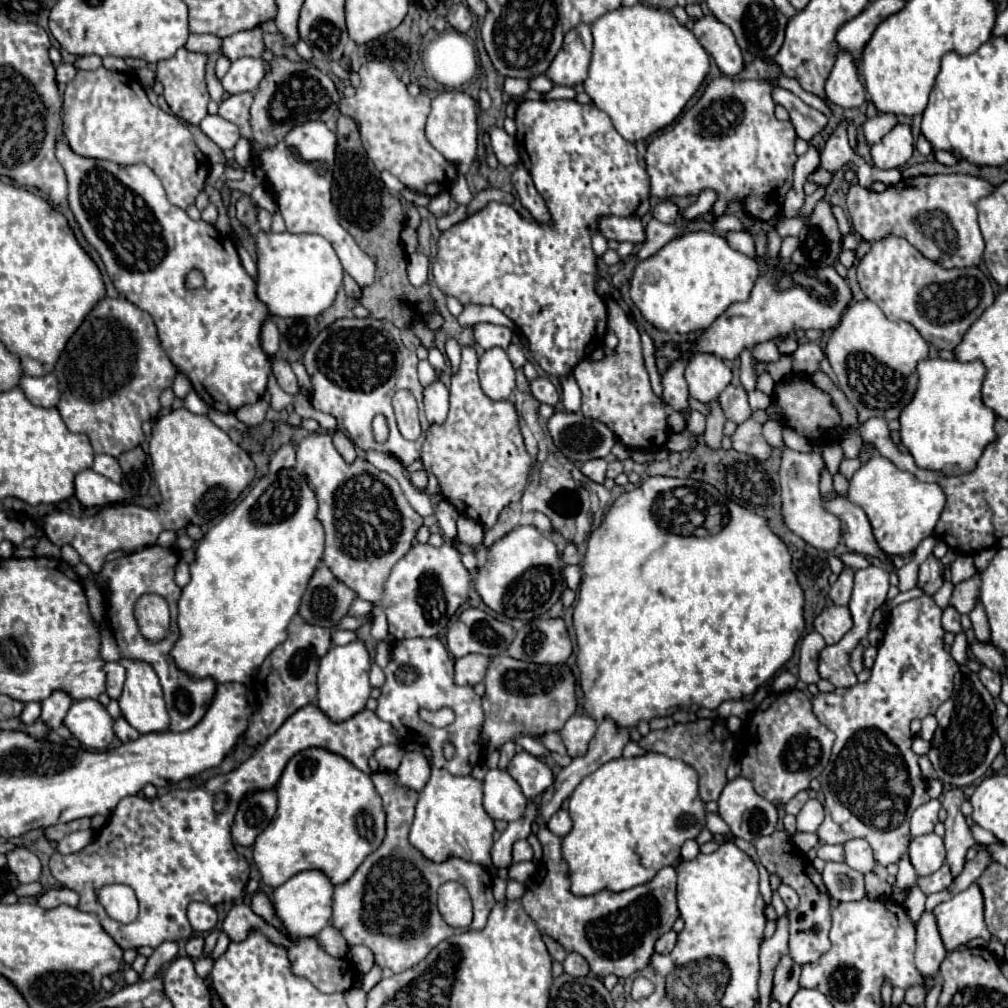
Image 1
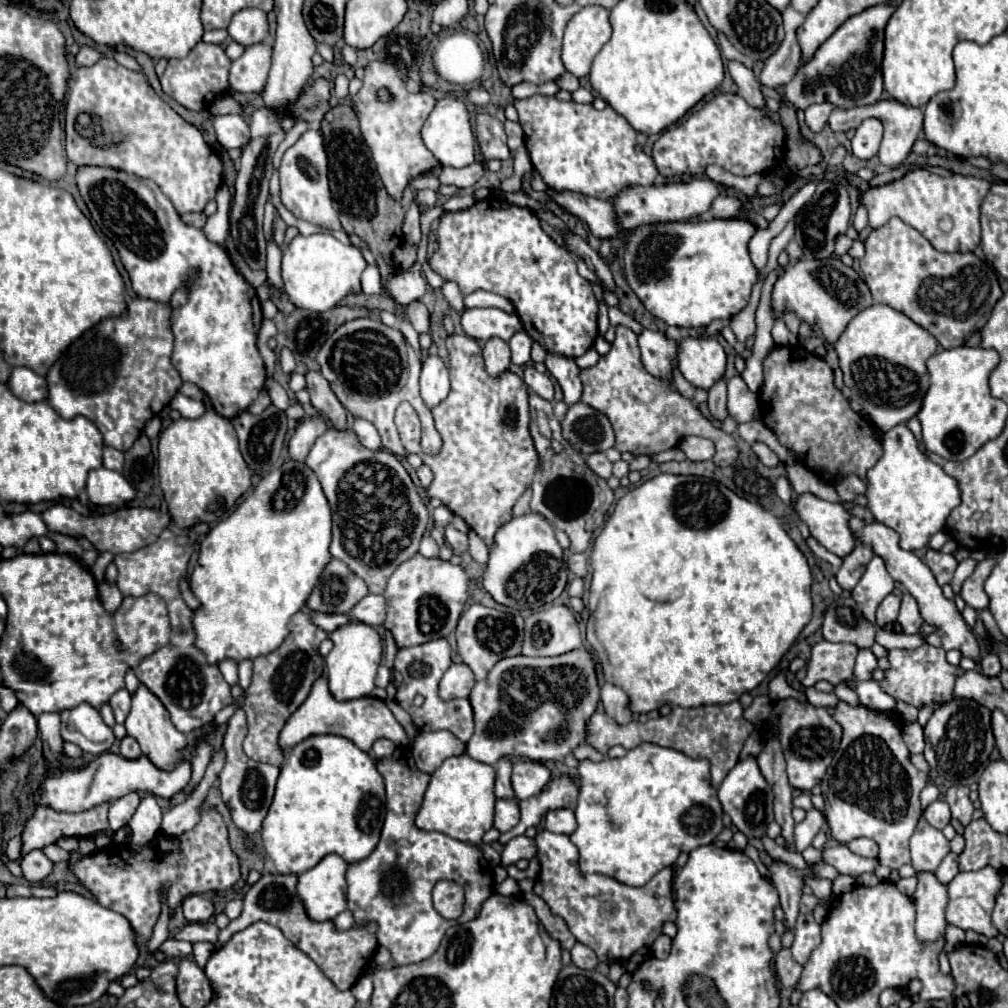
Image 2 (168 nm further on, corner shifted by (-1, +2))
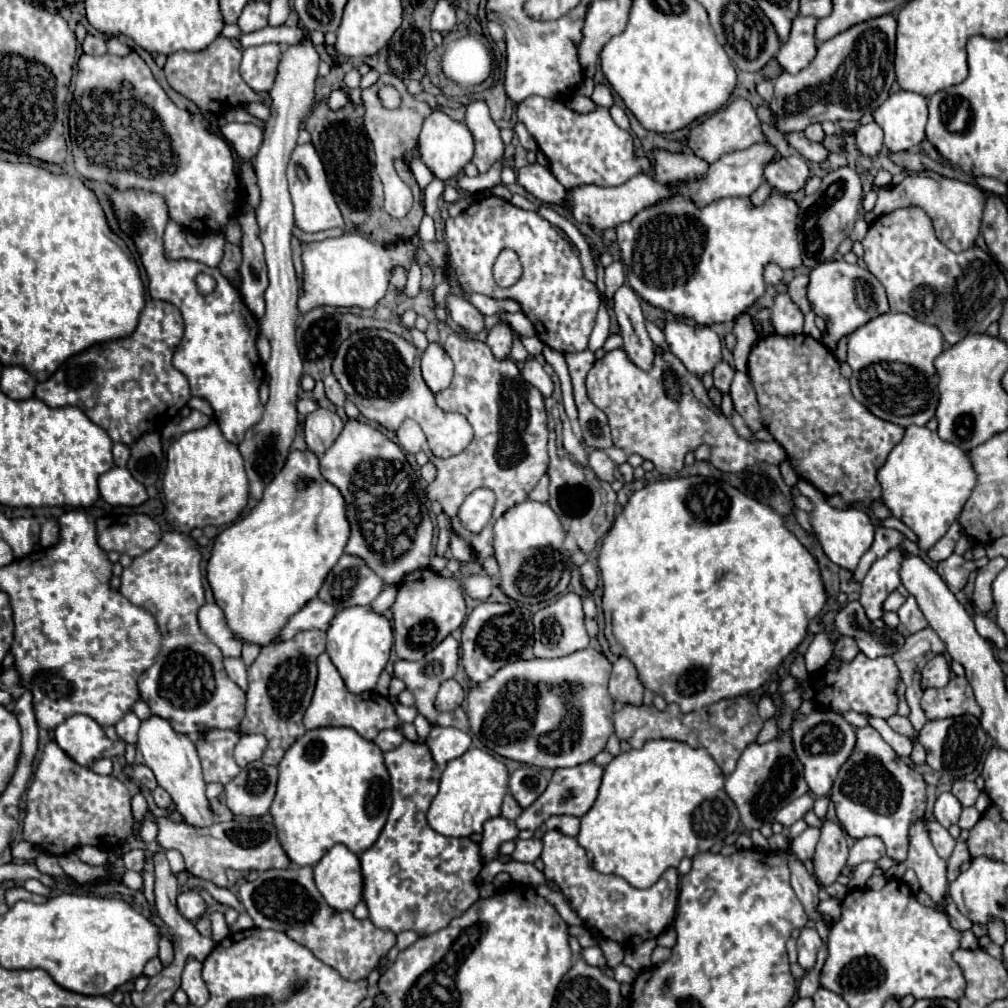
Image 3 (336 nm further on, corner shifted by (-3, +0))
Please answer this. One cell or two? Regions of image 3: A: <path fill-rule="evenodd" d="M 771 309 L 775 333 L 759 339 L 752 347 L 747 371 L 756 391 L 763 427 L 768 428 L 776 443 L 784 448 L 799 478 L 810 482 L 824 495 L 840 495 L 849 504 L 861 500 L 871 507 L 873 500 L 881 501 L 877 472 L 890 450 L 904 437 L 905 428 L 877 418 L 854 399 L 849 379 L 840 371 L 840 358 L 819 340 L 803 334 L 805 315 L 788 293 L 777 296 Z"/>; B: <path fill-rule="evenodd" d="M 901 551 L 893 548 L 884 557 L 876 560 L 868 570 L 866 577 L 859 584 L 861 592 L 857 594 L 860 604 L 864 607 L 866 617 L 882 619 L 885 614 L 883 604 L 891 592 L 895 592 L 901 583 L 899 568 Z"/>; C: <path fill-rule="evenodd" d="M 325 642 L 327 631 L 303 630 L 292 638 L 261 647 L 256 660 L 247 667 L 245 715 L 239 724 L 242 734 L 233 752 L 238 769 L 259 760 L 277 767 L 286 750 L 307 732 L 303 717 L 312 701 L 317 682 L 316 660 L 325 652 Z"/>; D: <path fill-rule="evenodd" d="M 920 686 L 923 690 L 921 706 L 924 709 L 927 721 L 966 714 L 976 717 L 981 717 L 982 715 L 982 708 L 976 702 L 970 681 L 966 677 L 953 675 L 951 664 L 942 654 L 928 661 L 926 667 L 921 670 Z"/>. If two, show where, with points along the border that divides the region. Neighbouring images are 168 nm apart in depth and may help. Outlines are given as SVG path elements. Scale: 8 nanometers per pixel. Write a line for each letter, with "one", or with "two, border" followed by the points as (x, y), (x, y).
A: two, border (775, 333), (780, 336), (802, 334)
B: one
C: two, border (242, 734), (245, 732), (259, 733), (265, 737), (266, 745), (260, 759)
D: two, border (953, 675), (943, 687), (927, 687), (923, 691)

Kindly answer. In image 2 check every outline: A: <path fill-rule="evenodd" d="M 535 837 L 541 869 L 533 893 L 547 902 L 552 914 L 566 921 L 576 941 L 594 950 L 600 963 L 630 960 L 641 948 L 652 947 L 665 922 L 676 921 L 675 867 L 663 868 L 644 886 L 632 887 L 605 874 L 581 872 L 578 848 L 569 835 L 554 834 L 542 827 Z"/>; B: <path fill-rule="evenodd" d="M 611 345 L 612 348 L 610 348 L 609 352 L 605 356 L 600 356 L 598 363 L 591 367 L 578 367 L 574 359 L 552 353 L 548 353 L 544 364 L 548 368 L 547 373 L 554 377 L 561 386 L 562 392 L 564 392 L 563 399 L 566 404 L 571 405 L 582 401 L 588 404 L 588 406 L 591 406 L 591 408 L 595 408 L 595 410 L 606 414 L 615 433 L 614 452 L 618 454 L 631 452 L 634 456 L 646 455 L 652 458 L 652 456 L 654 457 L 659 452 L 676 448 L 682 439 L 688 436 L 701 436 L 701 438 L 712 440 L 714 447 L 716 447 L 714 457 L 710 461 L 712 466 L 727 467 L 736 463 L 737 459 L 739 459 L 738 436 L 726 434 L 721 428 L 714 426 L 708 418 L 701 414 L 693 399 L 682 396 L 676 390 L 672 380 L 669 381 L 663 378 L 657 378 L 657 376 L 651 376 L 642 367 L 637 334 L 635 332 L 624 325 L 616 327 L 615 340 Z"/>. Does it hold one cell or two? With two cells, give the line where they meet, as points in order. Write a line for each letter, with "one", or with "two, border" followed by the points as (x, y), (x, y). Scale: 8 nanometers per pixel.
A: one
B: two, border (581, 368), (578, 373), (582, 386), (581, 400)

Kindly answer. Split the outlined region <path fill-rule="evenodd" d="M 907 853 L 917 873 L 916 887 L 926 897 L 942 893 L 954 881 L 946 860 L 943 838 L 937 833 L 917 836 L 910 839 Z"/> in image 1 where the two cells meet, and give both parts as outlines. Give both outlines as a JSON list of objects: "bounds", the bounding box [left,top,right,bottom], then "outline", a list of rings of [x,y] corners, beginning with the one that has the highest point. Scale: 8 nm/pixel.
[{"bounds":[907,832,946,876],"outline":[[[934,832],[910,839],[907,853],[918,876],[933,874],[946,860],[943,838]]]},{"bounds":[916,863,954,897],"outline":[[[943,863],[943,866],[933,874],[918,876],[916,878],[916,887],[920,888],[926,897],[929,897],[930,895],[944,892],[953,881],[954,878],[948,864]]]}]

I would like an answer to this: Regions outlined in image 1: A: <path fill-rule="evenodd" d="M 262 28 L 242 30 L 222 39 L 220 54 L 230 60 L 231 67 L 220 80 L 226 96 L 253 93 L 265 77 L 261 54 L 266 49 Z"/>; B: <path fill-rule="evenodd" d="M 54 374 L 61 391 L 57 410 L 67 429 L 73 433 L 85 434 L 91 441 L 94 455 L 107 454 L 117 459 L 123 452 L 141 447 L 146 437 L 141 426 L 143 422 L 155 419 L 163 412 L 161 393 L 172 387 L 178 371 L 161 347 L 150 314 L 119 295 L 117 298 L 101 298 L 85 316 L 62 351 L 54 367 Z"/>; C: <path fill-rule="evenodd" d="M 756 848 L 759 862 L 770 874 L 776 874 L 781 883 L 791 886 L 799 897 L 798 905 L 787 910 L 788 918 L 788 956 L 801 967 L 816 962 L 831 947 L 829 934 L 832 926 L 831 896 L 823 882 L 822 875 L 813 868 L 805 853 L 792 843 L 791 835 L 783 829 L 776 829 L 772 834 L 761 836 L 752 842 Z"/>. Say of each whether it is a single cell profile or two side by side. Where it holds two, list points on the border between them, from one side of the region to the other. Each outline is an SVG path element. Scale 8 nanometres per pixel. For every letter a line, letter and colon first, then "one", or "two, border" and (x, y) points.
A: two, border (260, 57), (241, 56), (232, 63)
B: one
C: one

